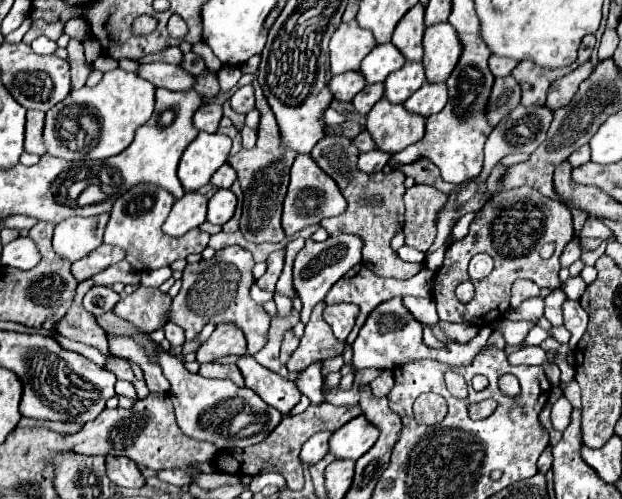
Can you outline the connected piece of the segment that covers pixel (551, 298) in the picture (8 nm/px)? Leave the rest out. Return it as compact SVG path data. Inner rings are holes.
M555 290L545 298L545 318L553 324L553 326L561 326L563 324L563 312L561 306L567 300L563 290Z

